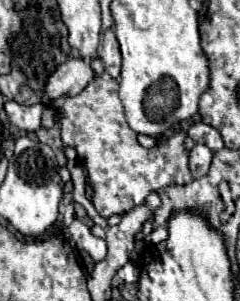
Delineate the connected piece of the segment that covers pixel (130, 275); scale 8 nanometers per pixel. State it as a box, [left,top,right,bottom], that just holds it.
[117,261,139,283]

